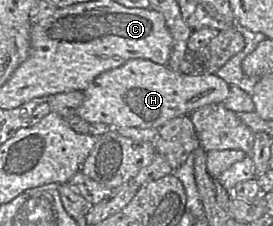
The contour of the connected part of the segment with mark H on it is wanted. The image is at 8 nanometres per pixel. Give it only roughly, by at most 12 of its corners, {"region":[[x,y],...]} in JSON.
{"region":[[137,58],[97,76],[77,115],[159,127],[222,103],[216,74]]}

